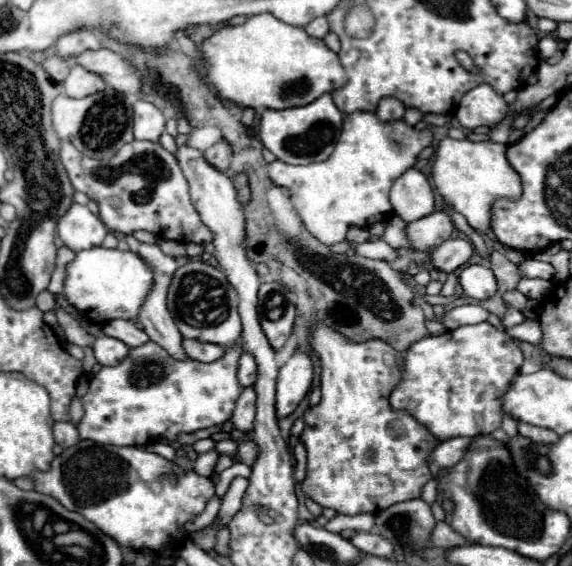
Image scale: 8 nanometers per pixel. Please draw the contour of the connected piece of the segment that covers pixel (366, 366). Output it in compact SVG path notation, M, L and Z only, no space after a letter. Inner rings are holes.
M317 323L311 333L311 347L321 359L321 403L309 407L303 415L305 429L301 441L307 449L307 477L303 481L303 493L321 507L331 507L343 515L379 513L395 503L417 499L421 489L433 473L427 457L441 443L425 425L421 425L405 409L391 409L389 395L403 379L403 353L395 351L381 339L365 343L351 343L343 335L329 329L325 323Z

